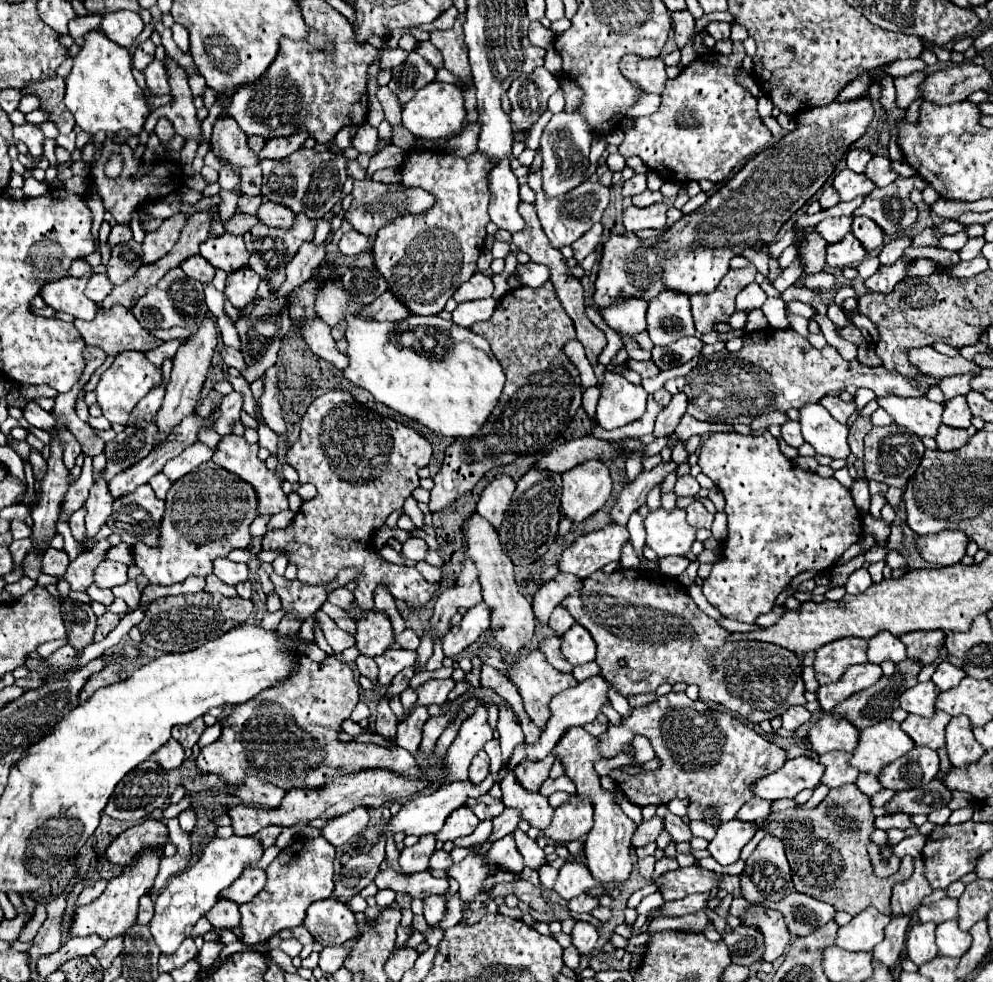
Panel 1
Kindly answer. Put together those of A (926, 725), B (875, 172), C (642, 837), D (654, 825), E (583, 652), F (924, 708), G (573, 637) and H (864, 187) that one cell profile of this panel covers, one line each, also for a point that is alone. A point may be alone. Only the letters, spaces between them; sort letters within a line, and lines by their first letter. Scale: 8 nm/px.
A
B
C D
E G
F
H

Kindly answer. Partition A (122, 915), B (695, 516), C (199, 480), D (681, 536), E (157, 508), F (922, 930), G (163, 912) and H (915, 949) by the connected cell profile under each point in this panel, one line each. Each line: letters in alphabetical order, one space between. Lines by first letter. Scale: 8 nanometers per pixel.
A
B
C
D
E
F H
G

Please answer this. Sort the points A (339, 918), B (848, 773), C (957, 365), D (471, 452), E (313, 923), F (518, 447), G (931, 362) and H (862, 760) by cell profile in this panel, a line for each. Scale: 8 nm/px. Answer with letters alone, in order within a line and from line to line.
A E
B
C G
D F
H

